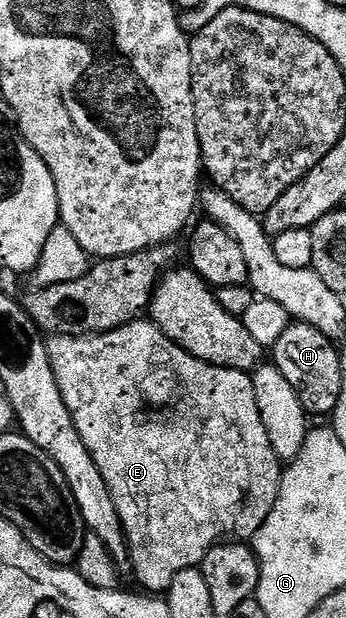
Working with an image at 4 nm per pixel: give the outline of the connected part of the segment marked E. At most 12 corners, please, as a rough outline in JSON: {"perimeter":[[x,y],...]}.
{"perimeter":[[147,318],[52,336],[57,386],[166,593],[277,502],[248,373]]}

